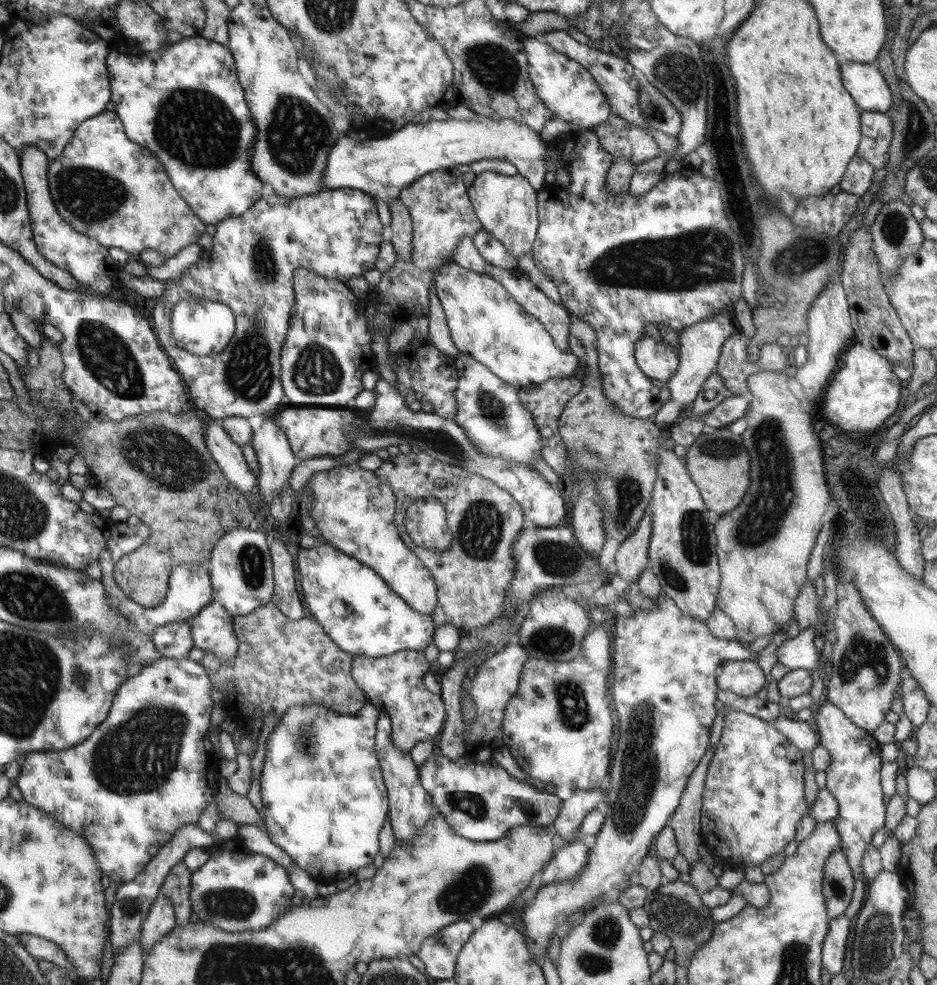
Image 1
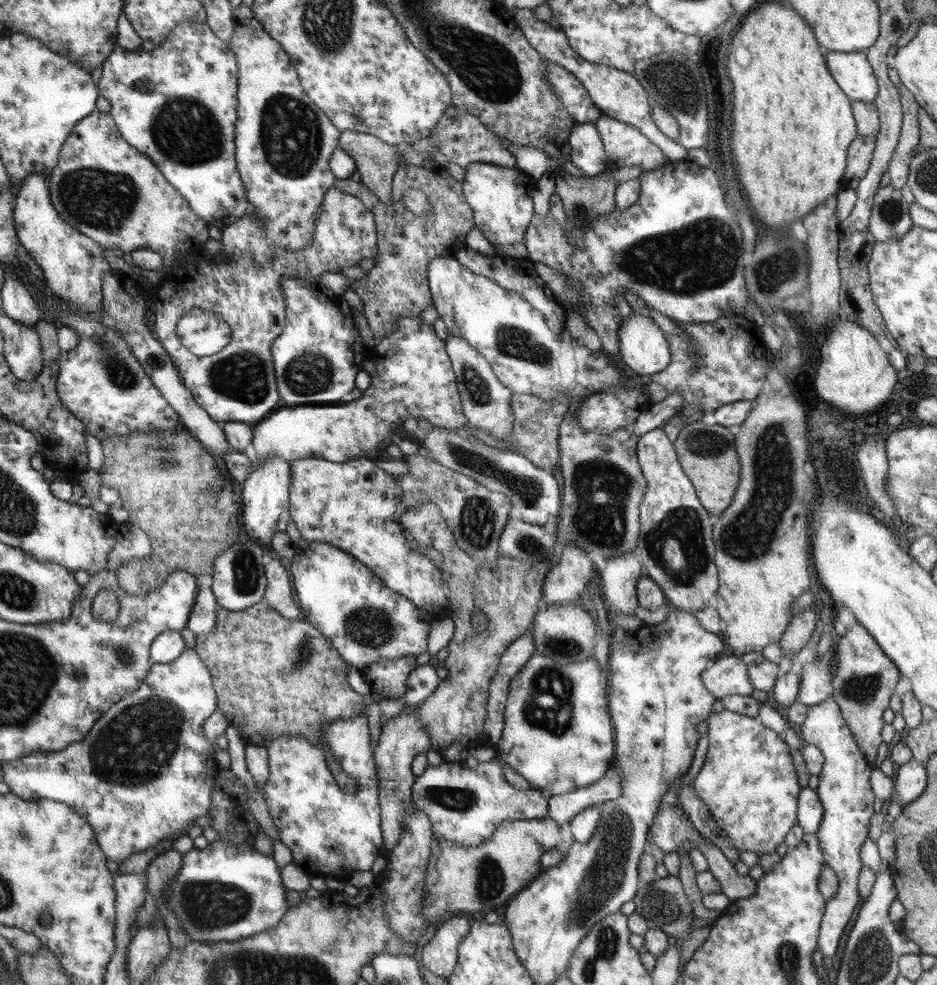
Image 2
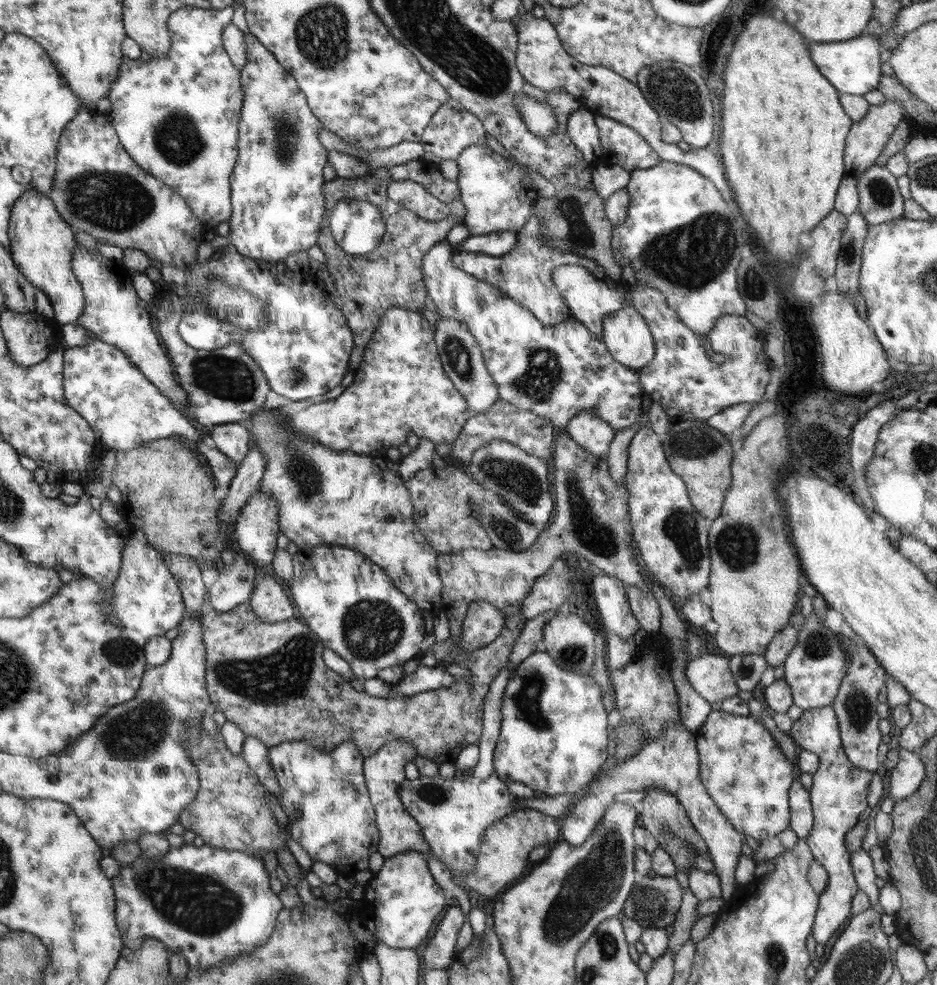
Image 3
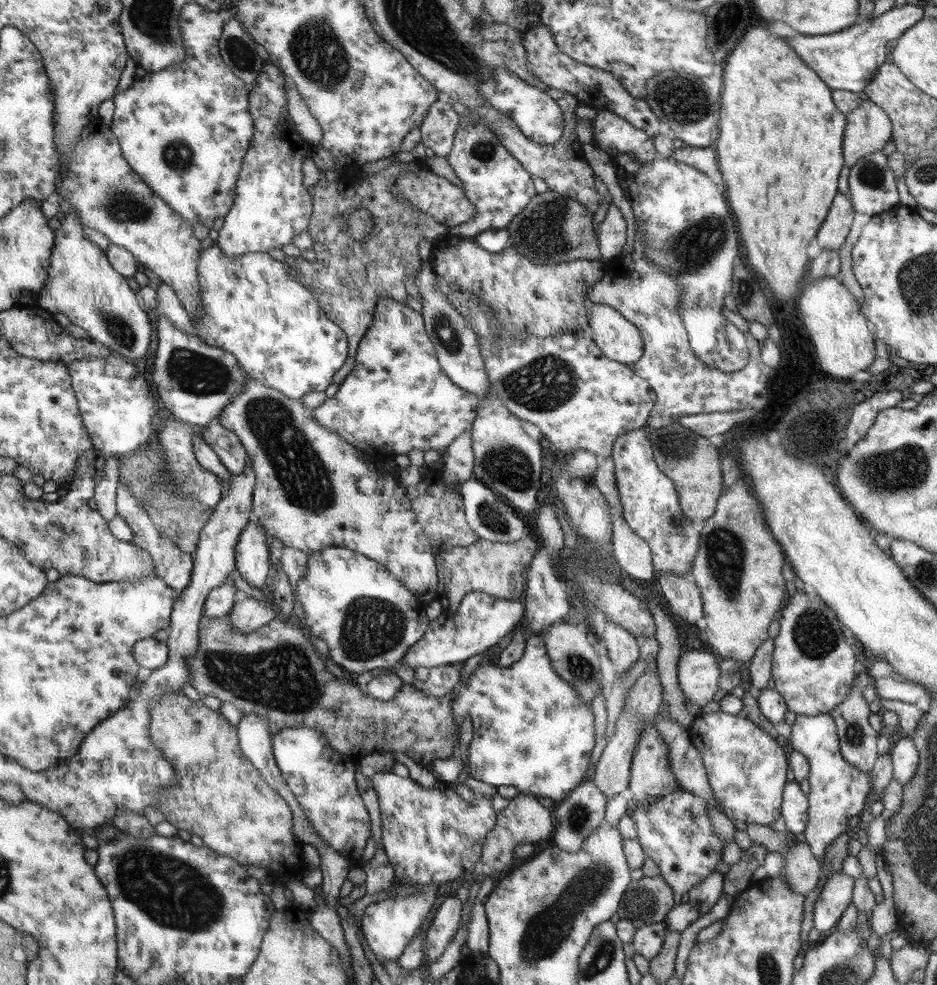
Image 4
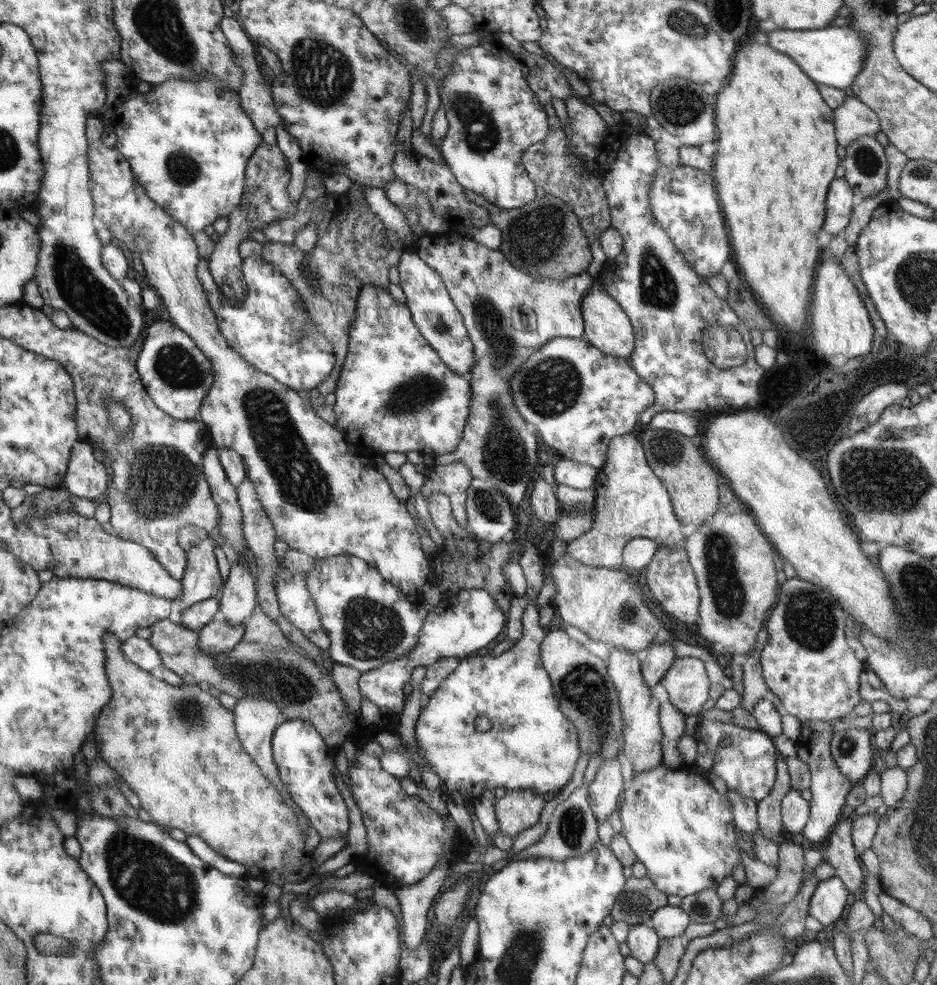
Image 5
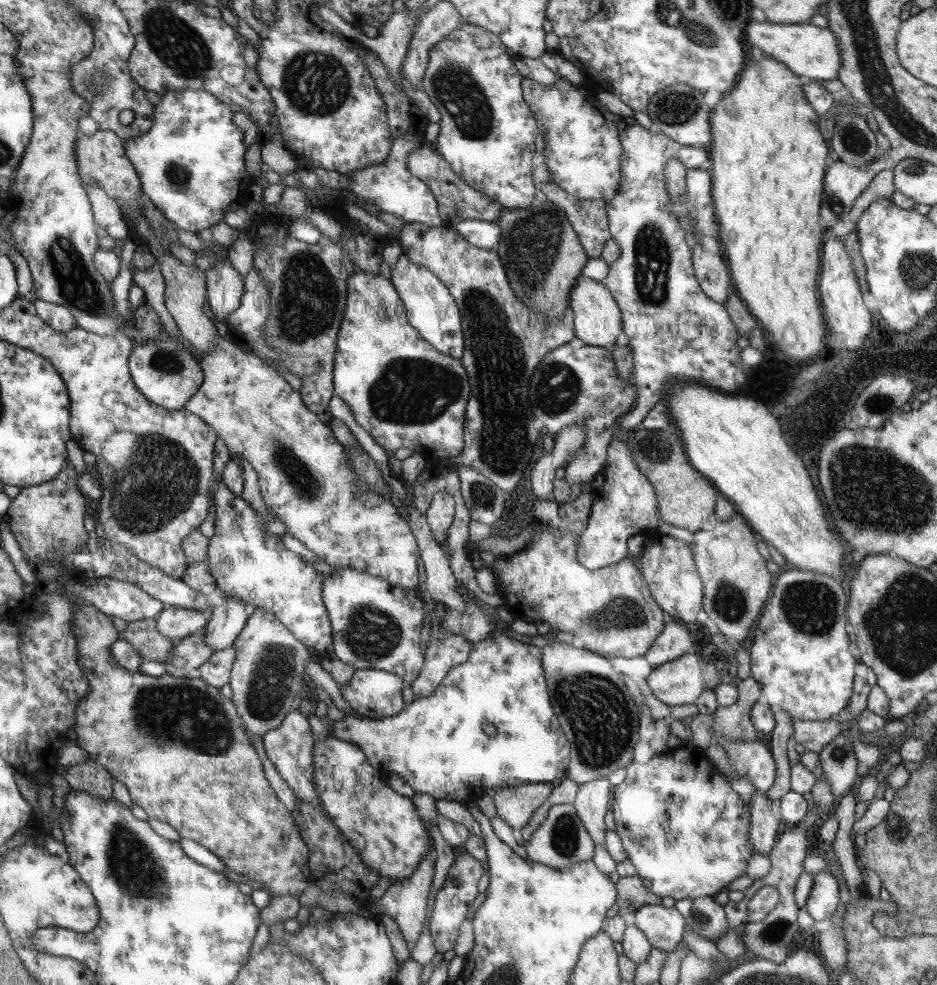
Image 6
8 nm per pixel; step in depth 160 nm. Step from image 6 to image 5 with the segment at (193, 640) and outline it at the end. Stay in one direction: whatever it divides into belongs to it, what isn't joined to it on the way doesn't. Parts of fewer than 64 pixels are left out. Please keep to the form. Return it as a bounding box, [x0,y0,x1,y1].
[199,612,246,652]

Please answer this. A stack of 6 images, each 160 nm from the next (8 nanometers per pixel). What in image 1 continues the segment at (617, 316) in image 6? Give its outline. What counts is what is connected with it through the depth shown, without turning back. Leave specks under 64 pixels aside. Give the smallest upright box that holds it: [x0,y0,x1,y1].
[634,335,679,381]

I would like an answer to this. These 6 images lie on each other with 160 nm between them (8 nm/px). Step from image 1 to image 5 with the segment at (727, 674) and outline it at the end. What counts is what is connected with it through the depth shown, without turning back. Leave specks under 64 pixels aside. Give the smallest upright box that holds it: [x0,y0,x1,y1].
[660,657,710,715]

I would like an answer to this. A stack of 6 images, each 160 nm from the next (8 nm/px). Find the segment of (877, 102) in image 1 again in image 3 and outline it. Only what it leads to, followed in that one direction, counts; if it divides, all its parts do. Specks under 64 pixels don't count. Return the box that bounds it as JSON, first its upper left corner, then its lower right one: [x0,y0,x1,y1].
[807,32,884,96]

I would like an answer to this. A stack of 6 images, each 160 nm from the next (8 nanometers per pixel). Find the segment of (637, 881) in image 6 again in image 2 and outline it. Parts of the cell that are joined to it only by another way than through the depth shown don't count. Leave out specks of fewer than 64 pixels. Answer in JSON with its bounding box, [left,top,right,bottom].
[635,875,710,968]

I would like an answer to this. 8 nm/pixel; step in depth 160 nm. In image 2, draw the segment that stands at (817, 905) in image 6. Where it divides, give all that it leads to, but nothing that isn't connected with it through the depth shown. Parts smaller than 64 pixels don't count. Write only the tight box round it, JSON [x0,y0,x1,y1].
[797,698,875,958]

